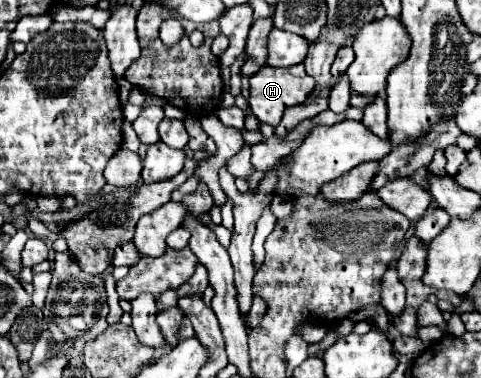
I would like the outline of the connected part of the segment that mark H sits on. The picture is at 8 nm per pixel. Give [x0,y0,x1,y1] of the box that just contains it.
[249,63,315,127]

